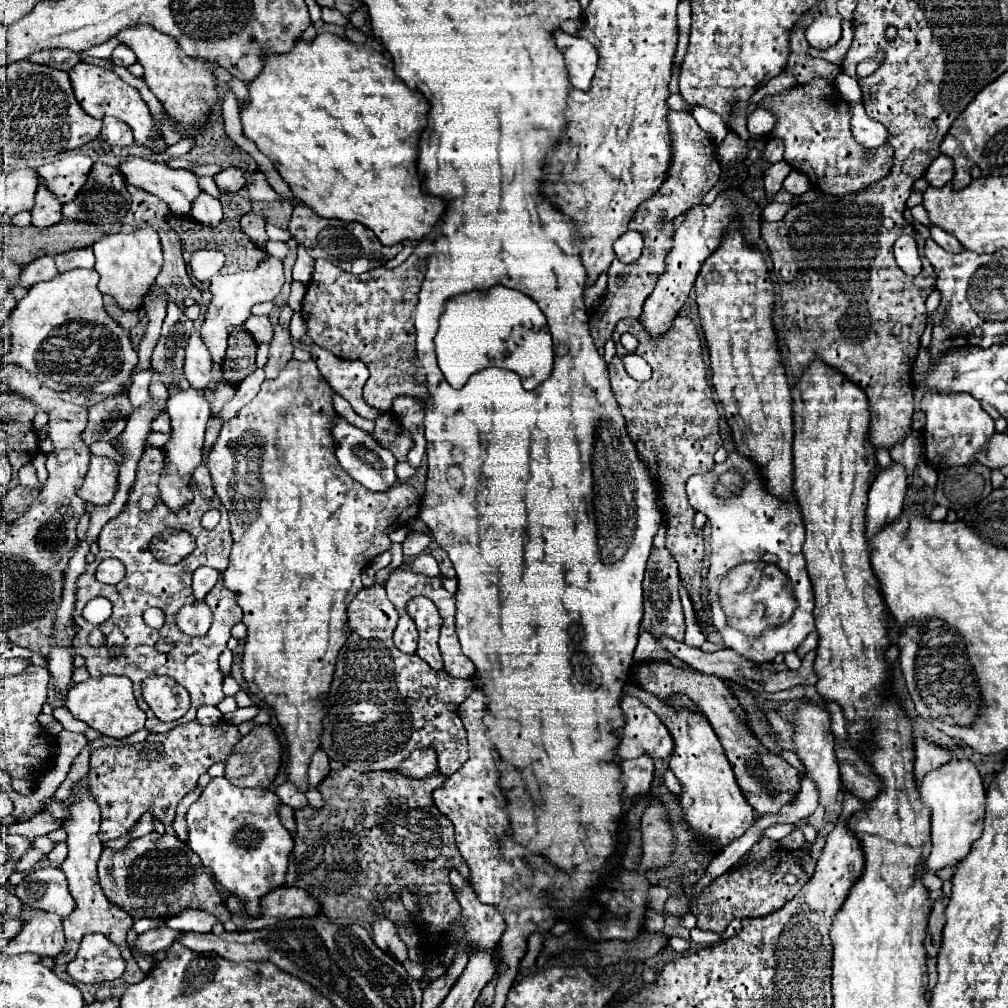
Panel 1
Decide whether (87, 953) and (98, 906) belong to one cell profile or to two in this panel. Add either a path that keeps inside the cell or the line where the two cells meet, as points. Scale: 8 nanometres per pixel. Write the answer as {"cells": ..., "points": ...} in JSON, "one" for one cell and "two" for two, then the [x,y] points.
{"cells":"two","points":[[65,970],[65,963],[75,957],[80,942],[86,934],[103,934],[117,947]]}

